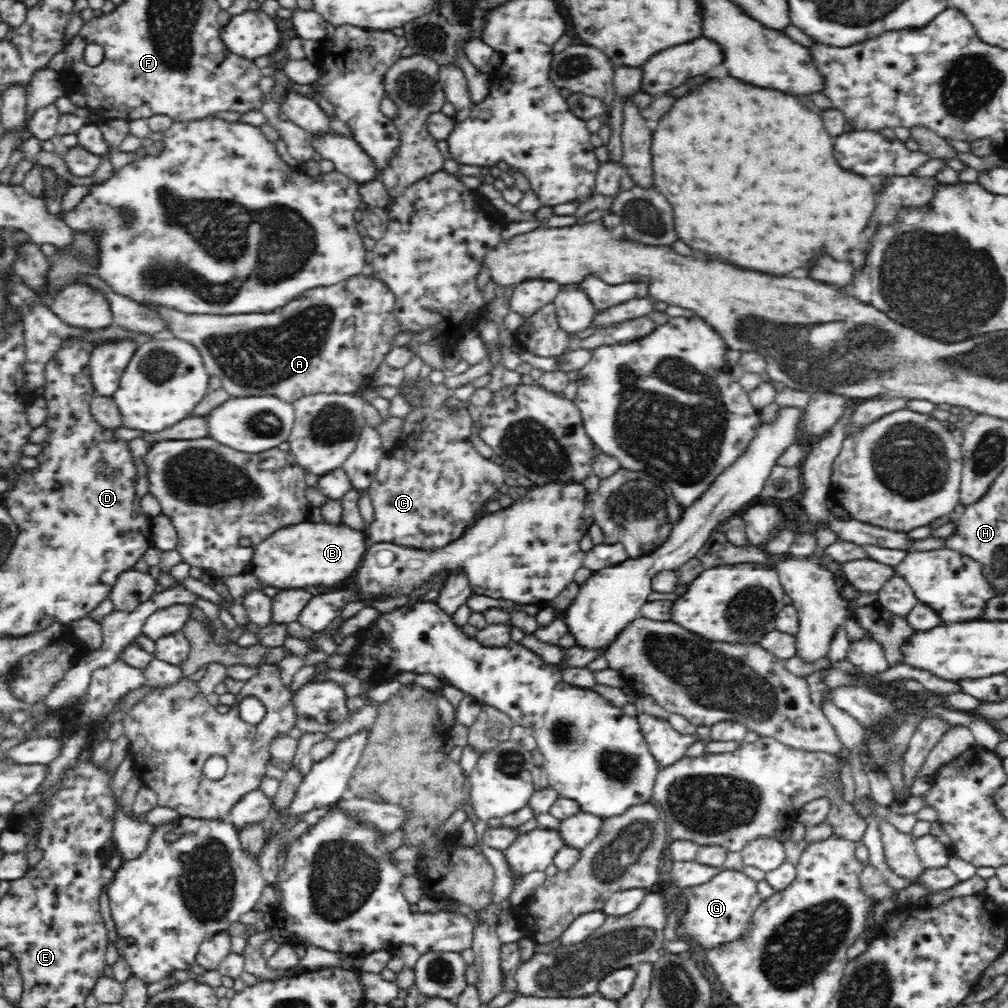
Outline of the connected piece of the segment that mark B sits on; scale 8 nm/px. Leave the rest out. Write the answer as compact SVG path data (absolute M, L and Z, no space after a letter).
M310 520L287 524L273 530L252 546L250 573L262 588L298 589L308 586L332 587L344 582L358 567L364 552L362 534L334 523Z

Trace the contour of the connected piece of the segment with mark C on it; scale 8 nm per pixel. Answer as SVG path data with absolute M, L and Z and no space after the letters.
M426 381L423 406L411 402L413 411L404 419L402 435L404 444L395 444L379 462L375 480L368 490L374 506L375 519L368 524L368 538L374 541L390 542L400 547L434 553L450 547L452 542L464 534L464 528L472 522L477 510L504 484L504 470L499 461L486 459L476 451L470 435L474 423L468 409L450 410L443 406L444 400L452 396L452 390L444 384L432 385Z

